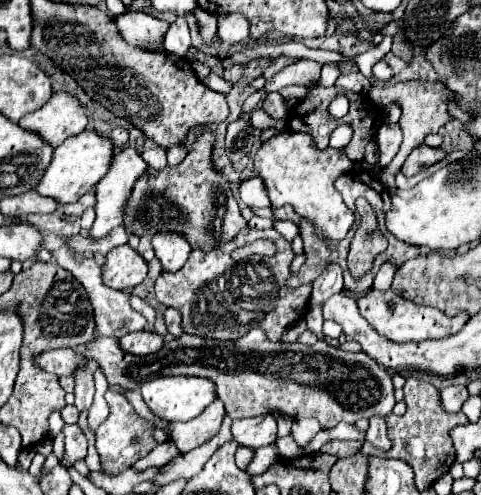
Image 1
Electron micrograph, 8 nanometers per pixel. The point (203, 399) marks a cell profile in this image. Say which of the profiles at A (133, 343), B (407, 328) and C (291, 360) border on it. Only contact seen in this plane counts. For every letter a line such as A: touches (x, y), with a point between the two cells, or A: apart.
A: apart
B: apart
C: touches (185, 375)

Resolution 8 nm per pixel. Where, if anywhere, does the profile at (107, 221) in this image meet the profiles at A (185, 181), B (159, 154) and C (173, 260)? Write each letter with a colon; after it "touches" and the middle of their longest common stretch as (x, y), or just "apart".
A: touches (129, 195)
B: touches (143, 158)
C: apart

